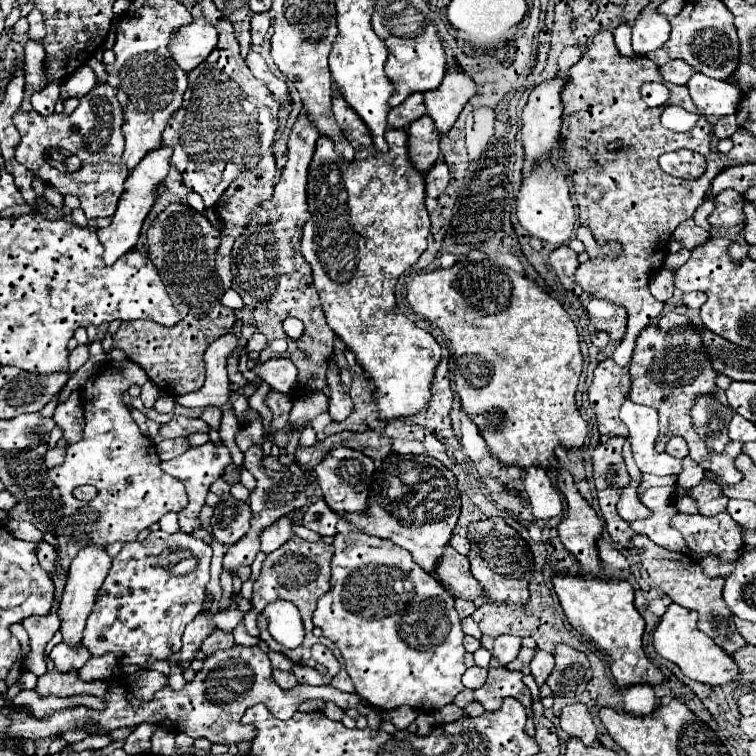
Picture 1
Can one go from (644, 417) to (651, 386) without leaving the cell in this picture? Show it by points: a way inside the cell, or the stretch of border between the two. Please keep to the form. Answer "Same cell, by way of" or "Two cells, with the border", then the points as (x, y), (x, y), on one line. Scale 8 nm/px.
Two cells, with the border (629, 394), (636, 404), (646, 405), (658, 411), (660, 433), (658, 438), (656, 438), (655, 449), (659, 453), (664, 452)

